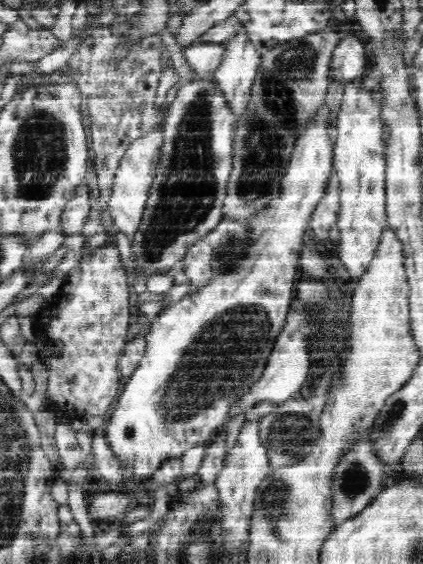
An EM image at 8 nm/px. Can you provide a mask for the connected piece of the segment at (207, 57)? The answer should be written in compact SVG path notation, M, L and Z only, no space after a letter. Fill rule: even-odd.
M201 42L189 47L184 56L190 61L195 76L204 77L215 68L227 55L227 43Z

